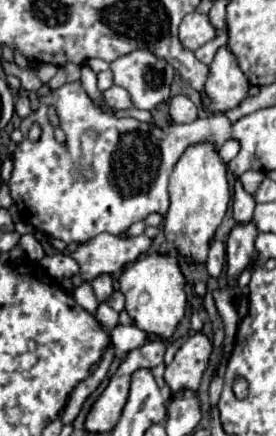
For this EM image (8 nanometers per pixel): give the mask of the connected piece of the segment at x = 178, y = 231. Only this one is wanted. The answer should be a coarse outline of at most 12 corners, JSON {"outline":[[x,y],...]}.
{"outline":[[210,141],[170,175],[164,235],[196,263],[222,223],[230,185]]}

